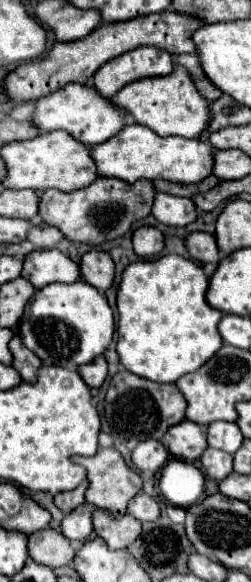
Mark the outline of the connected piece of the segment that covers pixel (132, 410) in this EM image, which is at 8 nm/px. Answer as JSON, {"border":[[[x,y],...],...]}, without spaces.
{"border":[[[121,370],[119,374],[113,376],[105,398],[105,418],[113,434],[125,440],[131,440],[131,438],[161,440],[161,436],[173,424],[179,424],[185,418],[185,408],[187,408],[187,402],[175,384],[149,382],[127,370]]]}

